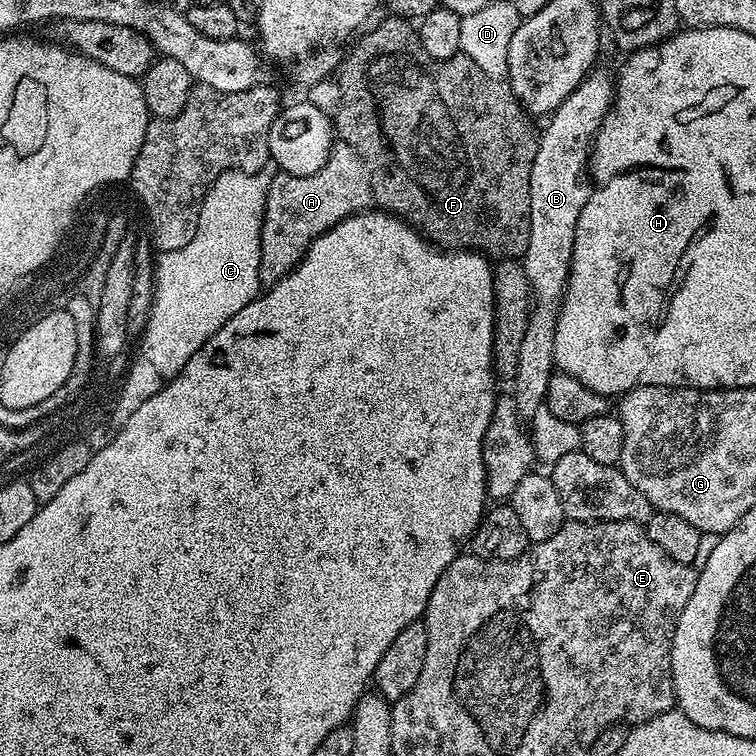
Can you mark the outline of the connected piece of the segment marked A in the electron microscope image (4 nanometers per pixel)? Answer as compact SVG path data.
M333 143L328 161L316 174L295 177L277 171L270 182L264 207L264 221L260 234L258 278L261 285L271 286L300 265L308 248L322 234L326 234L347 216L357 216L373 207L372 183L362 158L349 144Z

